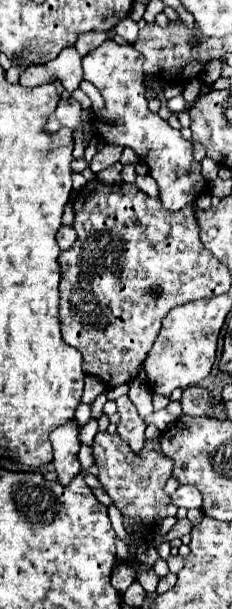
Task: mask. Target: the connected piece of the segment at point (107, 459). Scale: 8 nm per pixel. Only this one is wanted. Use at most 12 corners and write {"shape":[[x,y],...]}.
{"shape":[[99,432],[99,480],[133,540],[177,508],[163,494],[173,462],[159,440],[133,454]]}

